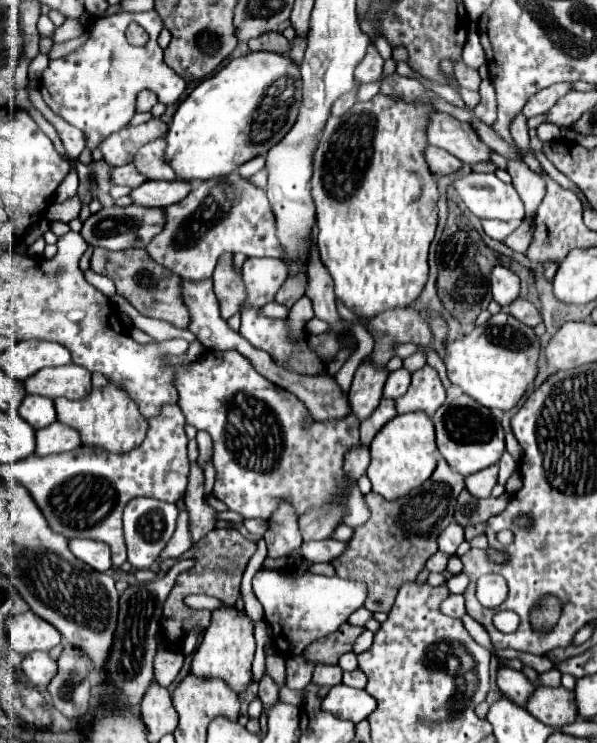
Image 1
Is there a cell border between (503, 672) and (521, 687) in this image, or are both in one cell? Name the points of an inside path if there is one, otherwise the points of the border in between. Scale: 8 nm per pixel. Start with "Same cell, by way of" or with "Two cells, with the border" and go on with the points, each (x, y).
Same cell, by way of (512, 681)

